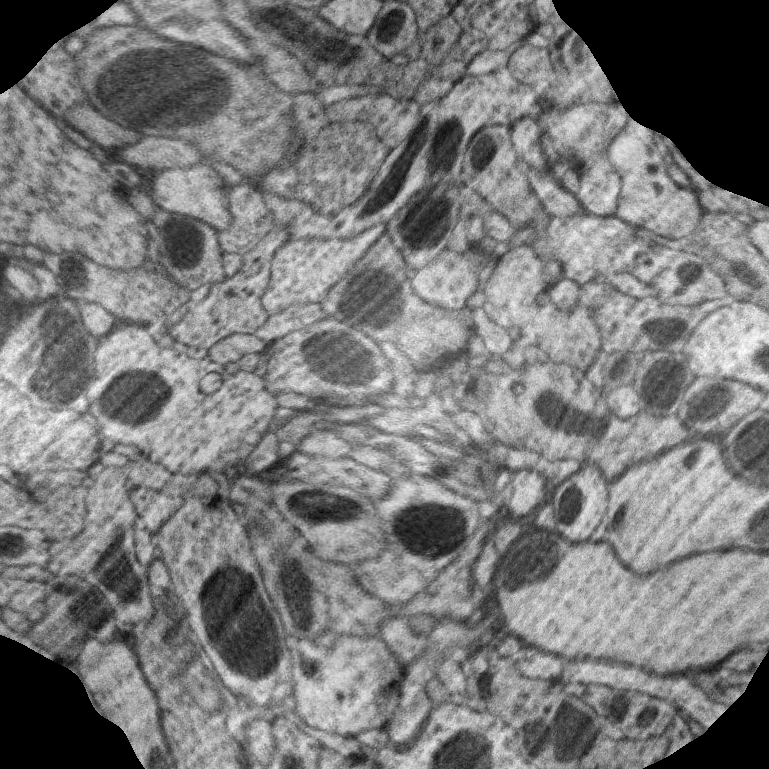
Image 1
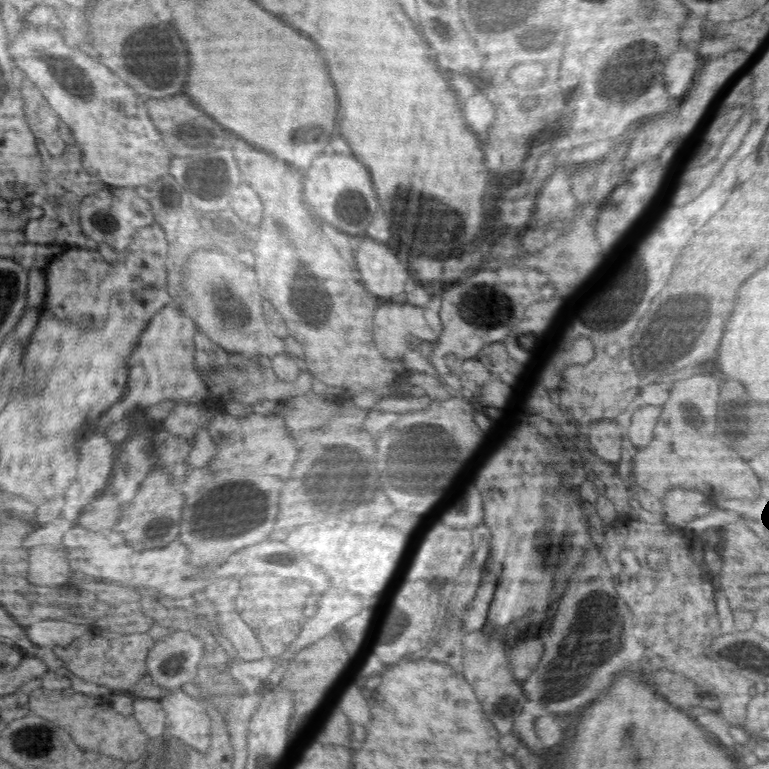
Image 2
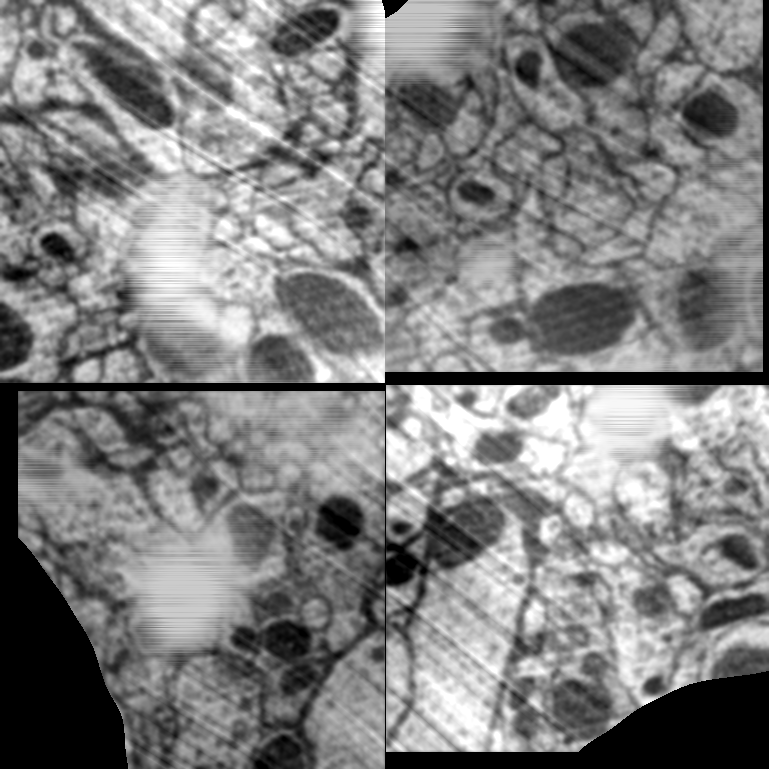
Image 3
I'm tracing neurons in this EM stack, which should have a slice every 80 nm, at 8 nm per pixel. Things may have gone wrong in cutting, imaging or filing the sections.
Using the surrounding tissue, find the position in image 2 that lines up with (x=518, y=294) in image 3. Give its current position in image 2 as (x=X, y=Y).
(x=176, y=557)

